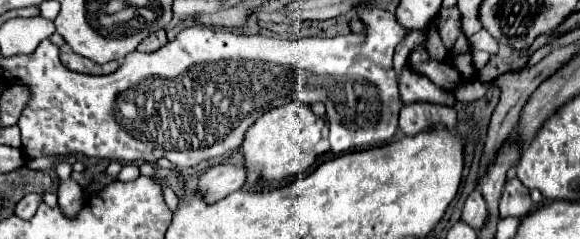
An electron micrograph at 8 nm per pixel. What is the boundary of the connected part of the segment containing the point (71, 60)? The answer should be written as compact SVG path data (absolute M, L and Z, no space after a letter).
M63 51L61 53L61 63L67 69L71 69L75 73L85 73L85 75L109 75L119 67L119 63L105 63L105 65L91 63L89 59L83 59L81 55L75 55L73 51Z

